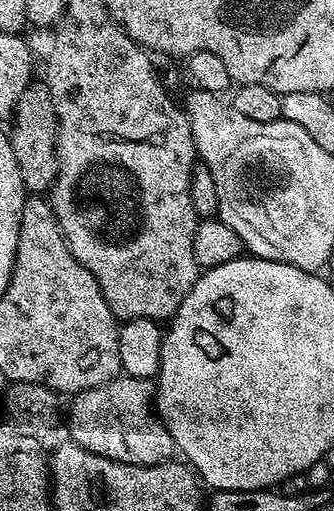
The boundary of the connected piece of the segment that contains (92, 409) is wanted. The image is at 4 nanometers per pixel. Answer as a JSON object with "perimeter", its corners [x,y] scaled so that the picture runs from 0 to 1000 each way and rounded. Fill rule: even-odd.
{"perimeter":[[[359,736],[222,773],[210,781],[210,863],[326,900],[401,912],[464,912],[476,904],[515,902],[527,886],[524,863],[464,806],[464,759],[455,742]]]}

